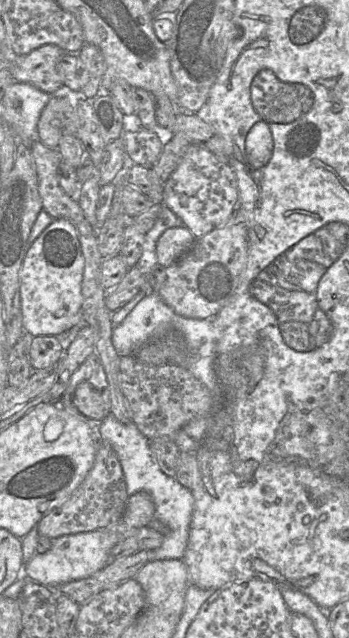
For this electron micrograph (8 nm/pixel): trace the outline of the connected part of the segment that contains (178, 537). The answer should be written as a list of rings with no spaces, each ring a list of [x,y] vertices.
[[[108,414],[101,420],[96,432],[99,442],[107,444],[116,453],[122,467],[128,496],[138,491],[148,492],[155,505],[155,518],[163,522],[170,530],[159,548],[149,550],[149,561],[183,559],[194,507],[194,497],[191,491],[181,485],[175,477],[169,477],[160,470],[150,448],[150,440],[139,431],[133,422],[124,424],[112,414]]]

